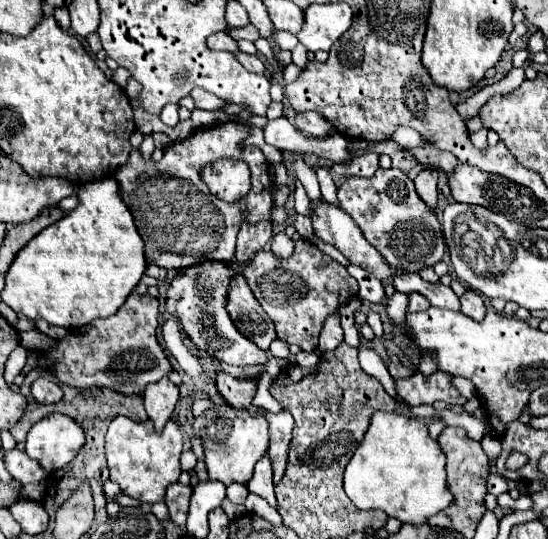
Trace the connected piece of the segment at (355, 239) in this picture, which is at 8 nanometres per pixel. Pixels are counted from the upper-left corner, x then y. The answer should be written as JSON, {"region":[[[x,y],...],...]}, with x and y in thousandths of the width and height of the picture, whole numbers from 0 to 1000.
{"region":[[[578,373],[578,377],[568,377],[568,410],[571,410],[571,429],[578,440],[586,440],[593,451],[615,458],[633,481],[637,488],[644,492],[655,492],[662,499],[670,499],[673,506],[681,506],[688,518],[706,518],[706,514],[717,514],[717,510],[728,510],[735,503],[717,503],[717,495],[710,495],[703,488],[703,481],[695,481],[695,473],[688,473],[688,466],[681,466],[681,458],[673,458],[670,443],[662,440],[659,425],[651,421],[651,414],[641,406],[637,395],[630,395],[619,380],[604,380],[597,373]]]}

